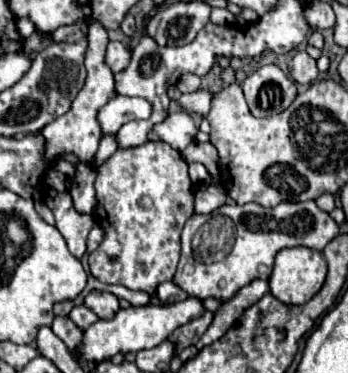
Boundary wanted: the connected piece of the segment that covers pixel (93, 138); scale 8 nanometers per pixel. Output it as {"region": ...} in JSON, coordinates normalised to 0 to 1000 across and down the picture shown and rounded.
{"region":[[[264,54],[259,70],[253,70],[253,134],[247,134],[253,209],[247,209],[247,225],[224,247],[224,257],[213,263],[207,290],[184,311],[161,316],[138,338],[126,338],[126,349],[109,354],[109,359],[126,359],[126,413],[121,413],[121,424],[126,424],[132,440],[144,440],[155,424],[167,424],[172,408],[207,408],[236,434],[264,434],[270,429],[270,413],[282,408],[282,386],[287,386],[287,370],[293,370],[293,338],[276,316],[282,295],[293,284],[305,284],[310,268],[322,268],[333,257],[328,193],[316,188],[316,177],[299,161],[305,118],[310,118],[305,75],[282,54]]]}

